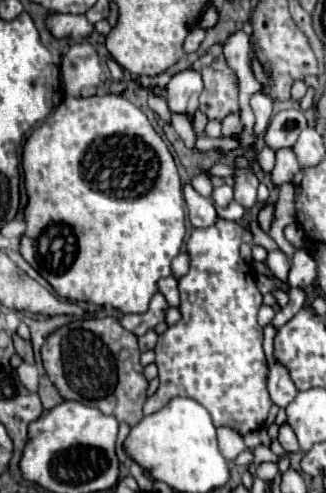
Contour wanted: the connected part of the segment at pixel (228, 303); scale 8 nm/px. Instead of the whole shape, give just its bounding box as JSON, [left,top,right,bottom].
[144,218,272,436]

